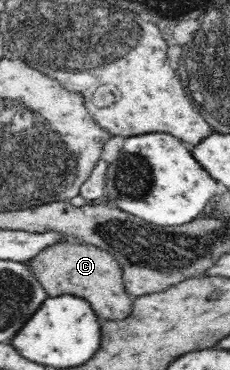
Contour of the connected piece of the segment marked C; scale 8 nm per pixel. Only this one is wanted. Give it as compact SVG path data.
M56 238L55 241L58 243L48 245L26 263L26 269L36 275L44 291L50 297L56 297L56 293L72 293L76 297L82 297L102 319L124 317L124 313L128 313L130 299L124 293L122 272L114 256L108 250L89 243L66 238Z

